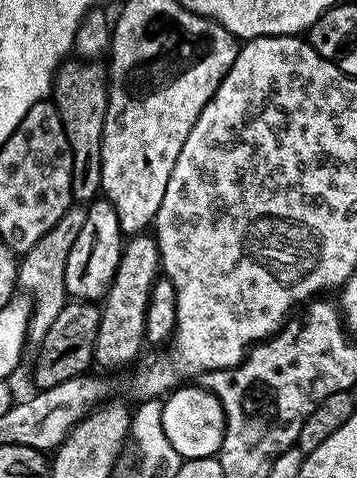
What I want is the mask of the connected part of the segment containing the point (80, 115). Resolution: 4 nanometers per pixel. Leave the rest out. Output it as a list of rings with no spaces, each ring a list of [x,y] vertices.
[[[96,60],[65,61],[52,80],[50,98],[62,120],[62,128],[66,132],[66,140],[72,153],[72,197],[77,203],[87,204],[101,193],[102,132],[108,107],[108,75],[105,67]]]

